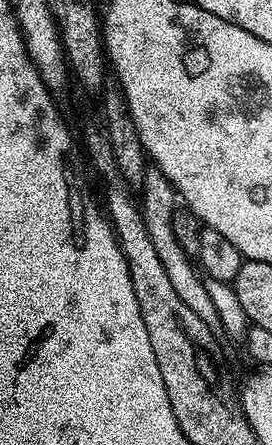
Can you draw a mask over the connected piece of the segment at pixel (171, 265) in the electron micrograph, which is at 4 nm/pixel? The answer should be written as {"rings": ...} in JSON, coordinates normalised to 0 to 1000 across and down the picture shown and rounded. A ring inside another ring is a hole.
{"rings":[[[566,371],[544,373],[526,400],[518,422],[518,463],[526,470],[526,494],[533,515],[548,515],[548,535],[563,542],[563,560],[577,560],[577,578],[592,578],[592,596],[607,596],[607,613],[621,620],[621,631],[636,638],[636,649],[651,656],[651,667],[724,703],[724,712],[761,733],[765,739],[805,735],[798,694],[783,694],[783,667],[768,667],[768,649],[750,620],[724,607],[721,593],[695,584],[691,566],[673,562],[665,542],[643,521],[643,485],[651,481],[651,440],[643,418],[577,380]]]}

